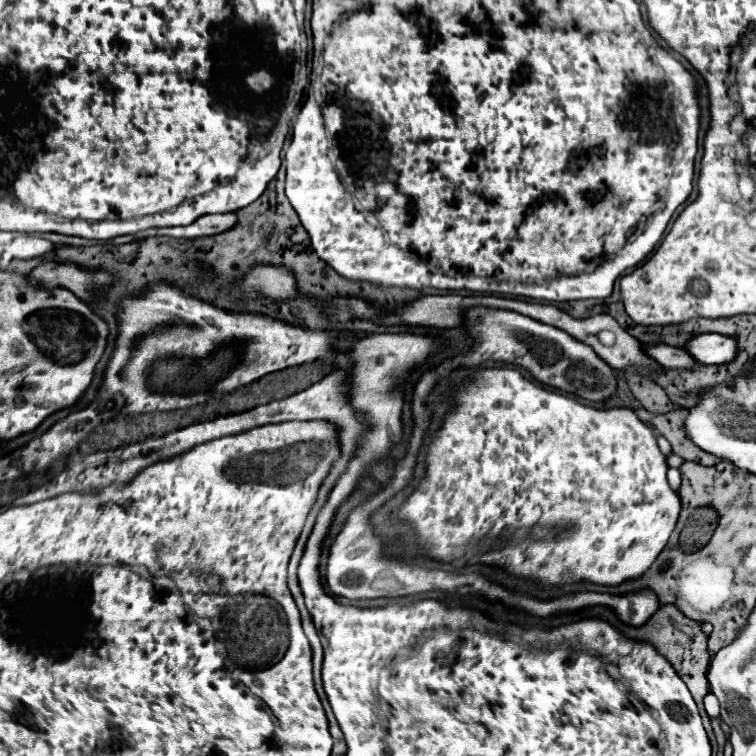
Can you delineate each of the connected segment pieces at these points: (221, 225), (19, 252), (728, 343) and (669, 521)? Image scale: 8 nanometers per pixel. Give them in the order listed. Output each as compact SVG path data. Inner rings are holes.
M204 214L188 226L172 226L162 228L162 236L170 238L198 238L206 234L220 234L236 224L236 214Z
M18 236L14 240L14 258L20 258L20 260L40 258L52 250L54 250L54 244L38 236Z
M700 334L686 344L686 352L700 364L722 366L736 358L736 340L724 334Z
M490 368L478 372L472 382L468 382L462 390L456 392L456 404L458 404L456 410L450 416L446 416L444 428L432 440L426 458L428 464L426 478L418 484L418 488L412 492L412 496L404 502L400 510L400 516L408 518L414 524L424 554L444 562L454 562L456 566L476 564L476 562L504 566L506 570L518 576L534 578L546 586L558 586L576 580L590 580L594 584L610 586L610 584L620 584L628 578L636 578L650 568L654 558L666 546L670 532L674 530L680 512L680 496L668 486L666 480L668 464L662 452L658 450L652 430L644 422L640 422L632 410L596 408L592 405L580 404L571 395L544 390L541 384L522 378L518 370L510 370L510 368Z

